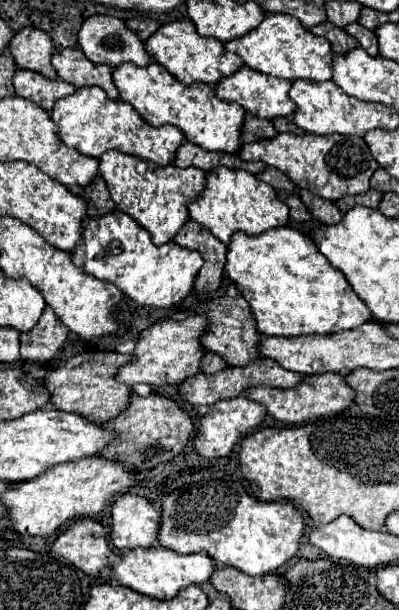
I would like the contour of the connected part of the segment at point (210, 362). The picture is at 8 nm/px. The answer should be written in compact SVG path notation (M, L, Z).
M206 352L204 358L202 358L202 372L220 372L224 370L226 362L218 356L218 354L212 354L212 352Z

